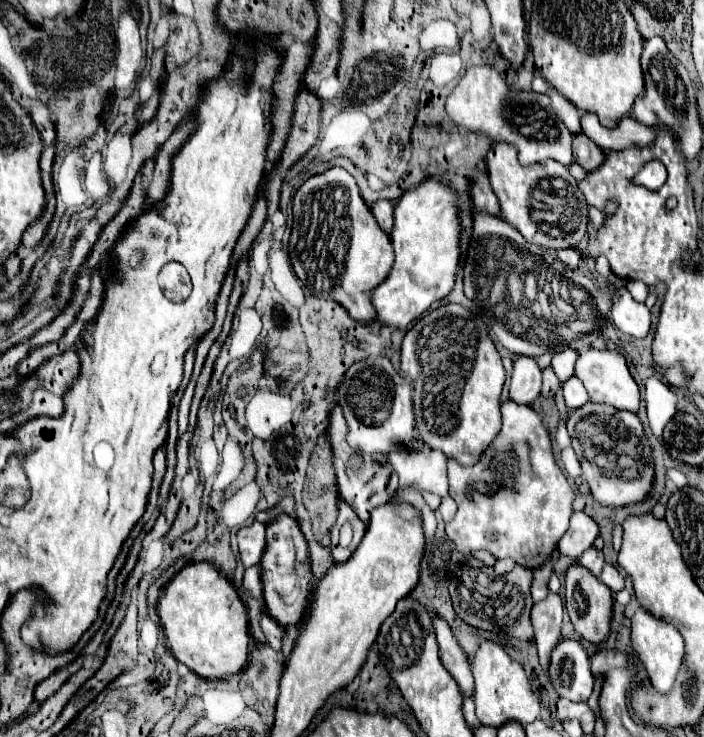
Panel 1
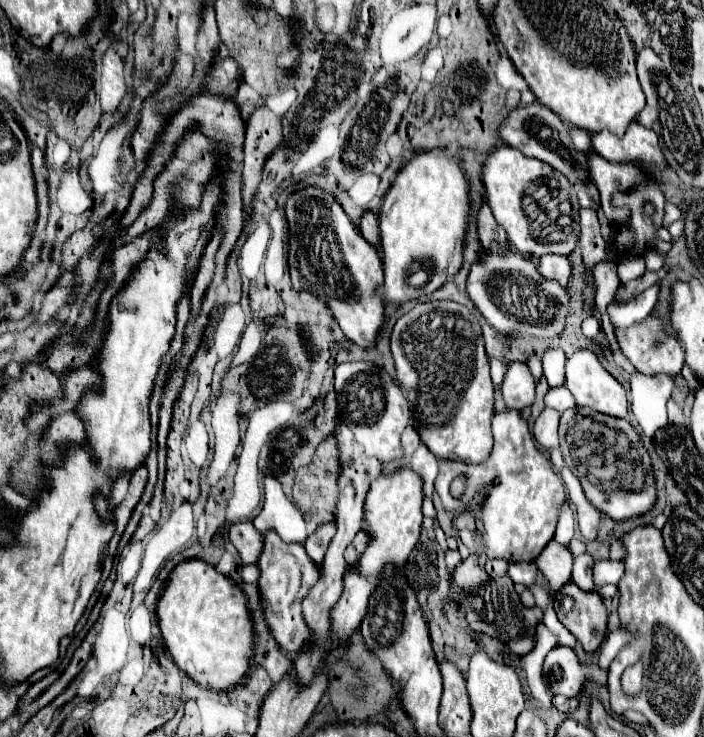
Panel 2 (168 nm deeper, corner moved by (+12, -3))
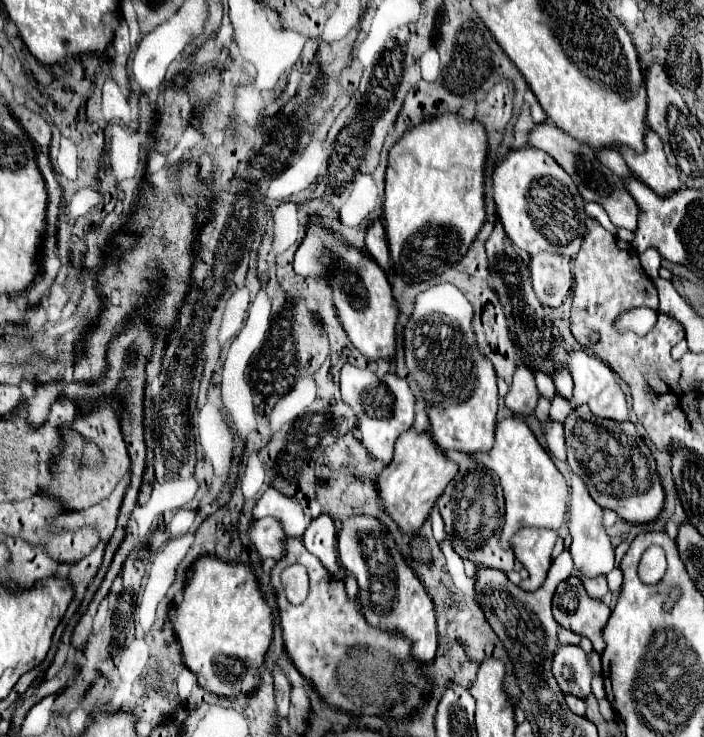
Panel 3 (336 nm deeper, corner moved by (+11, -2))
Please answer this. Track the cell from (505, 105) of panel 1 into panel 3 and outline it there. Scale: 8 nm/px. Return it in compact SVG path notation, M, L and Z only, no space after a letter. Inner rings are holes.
M549 120L533 126L533 130L529 132L529 146L551 154L551 158L573 178L573 182L577 184L581 196L585 200L599 202L607 210L607 214L609 214L609 218L615 226L621 226L621 228L627 228L627 230L637 230L639 212L641 212L637 202L629 196L629 192L625 190L621 178L597 160L595 150L591 146L577 142L573 136L569 136L567 132L563 132L561 128L557 128Z

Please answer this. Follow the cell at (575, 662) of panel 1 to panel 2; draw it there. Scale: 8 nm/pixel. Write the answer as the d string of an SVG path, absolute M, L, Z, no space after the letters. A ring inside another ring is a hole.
M560 645L548 653L542 675L548 689L554 695L560 693L564 697L576 697L586 683L606 685L606 673L602 671L600 665L592 661L580 663L572 649Z

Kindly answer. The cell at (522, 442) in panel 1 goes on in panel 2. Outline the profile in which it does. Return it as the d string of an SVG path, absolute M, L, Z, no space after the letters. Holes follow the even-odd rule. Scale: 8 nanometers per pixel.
M504 411L492 417L492 433L494 433L494 449L484 463L468 465L462 461L440 461L440 473L436 479L436 491L446 505L446 509L464 511L460 499L452 499L450 483L456 477L466 477L466 481L474 483L476 477L496 477L500 483L488 495L488 515L484 513L484 543L486 557L502 557L510 563L518 561L534 561L546 543L554 537L560 507L566 501L564 481L558 473L554 473L550 461L542 457L542 453L534 447L532 433L528 423L520 417L518 411Z

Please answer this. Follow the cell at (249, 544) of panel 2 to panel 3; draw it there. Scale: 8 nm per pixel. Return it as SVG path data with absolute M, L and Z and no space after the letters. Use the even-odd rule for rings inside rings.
M263 518L263 520L251 522L247 536L261 560L281 558L285 534L281 534L281 526L277 526L277 522L273 522L273 518Z

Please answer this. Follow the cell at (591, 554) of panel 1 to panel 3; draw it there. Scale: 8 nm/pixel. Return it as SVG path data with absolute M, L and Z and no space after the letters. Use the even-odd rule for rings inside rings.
M577 572L577 574L579 574L579 578L581 578L581 582L583 582L583 586L585 586L585 590L587 590L587 594L589 594L591 598L603 598L603 596L609 592L605 576L587 578L583 572Z

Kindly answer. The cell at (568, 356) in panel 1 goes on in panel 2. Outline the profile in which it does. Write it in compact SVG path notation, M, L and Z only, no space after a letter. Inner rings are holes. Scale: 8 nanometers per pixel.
M548 349L542 355L542 363L544 363L544 377L548 379L550 387L560 387L564 385L564 351L562 349Z

